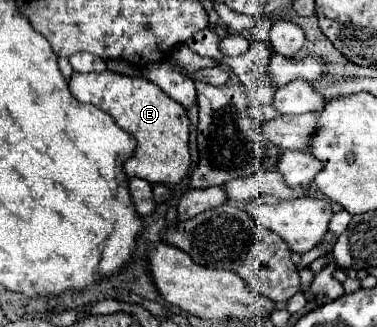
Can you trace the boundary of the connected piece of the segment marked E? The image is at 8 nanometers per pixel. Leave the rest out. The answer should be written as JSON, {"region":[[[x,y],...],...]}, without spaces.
{"region":[[[113,71],[73,73],[69,89],[77,101],[97,105],[109,113],[121,129],[137,139],[137,151],[125,163],[125,173],[129,177],[139,177],[149,183],[181,183],[185,179],[191,167],[189,117],[185,107],[173,101],[155,83]]]}

